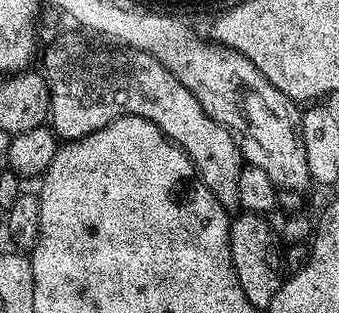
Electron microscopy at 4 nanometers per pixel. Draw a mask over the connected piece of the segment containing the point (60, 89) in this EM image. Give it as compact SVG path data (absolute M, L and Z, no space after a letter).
M73 32L59 37L45 52L43 75L49 91L48 123L51 125L53 135L68 142L83 138L87 134L107 126L113 120L118 120L121 116L147 118L151 122L155 122L155 126L159 126L159 130L163 130L166 138L173 141L174 144L178 144L188 154L189 161L196 168L201 181L211 190L211 194L215 194L215 198L219 198L219 202L226 212L236 213L241 208L239 174L243 167L238 137L214 118L209 117L191 90L187 86L183 86L175 74L171 70L165 69L151 54L138 48L110 46L105 42L92 44L89 41L92 39L88 35Z

